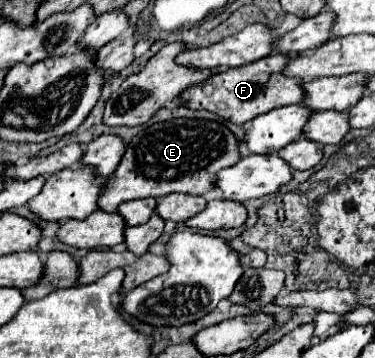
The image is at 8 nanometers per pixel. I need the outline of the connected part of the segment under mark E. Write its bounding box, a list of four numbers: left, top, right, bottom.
[98,119,240,213]

